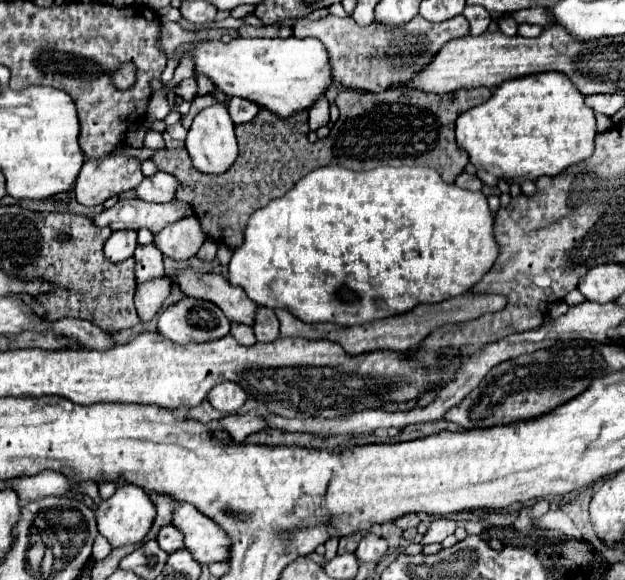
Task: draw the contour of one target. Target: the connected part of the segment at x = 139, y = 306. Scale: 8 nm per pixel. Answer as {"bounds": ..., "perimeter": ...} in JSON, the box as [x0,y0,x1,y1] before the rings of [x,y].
{"bounds":[136,276,174,322],"perimeter":[[[160,276],[160,278],[152,278],[150,282],[138,284],[136,288],[136,310],[142,322],[152,320],[152,316],[160,310],[162,302],[168,298],[168,294],[172,292],[174,282],[168,276]]]}

